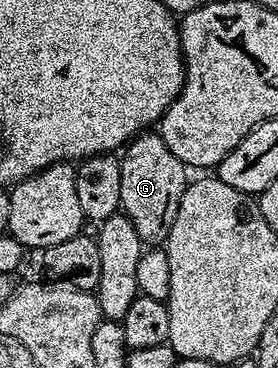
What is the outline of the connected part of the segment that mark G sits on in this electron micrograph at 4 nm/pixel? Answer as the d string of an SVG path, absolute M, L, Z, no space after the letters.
M145 131L128 142L126 152L120 157L120 170L120 207L124 216L132 220L134 231L138 231L145 246L163 246L170 235L170 227L174 227L178 203L182 203L182 195L190 183L189 170L172 154L170 147L166 147L166 143L156 131Z

